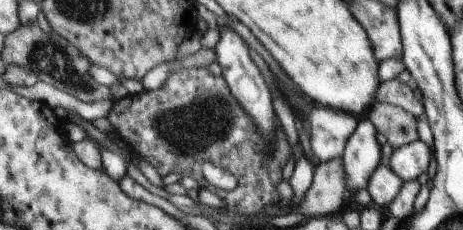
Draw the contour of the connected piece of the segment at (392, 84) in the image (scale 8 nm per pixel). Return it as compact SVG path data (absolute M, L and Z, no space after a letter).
M398 78L383 82L377 95L378 103L389 103L410 112L413 116L420 118L426 117L426 108L423 100L418 100L414 90L400 82Z

